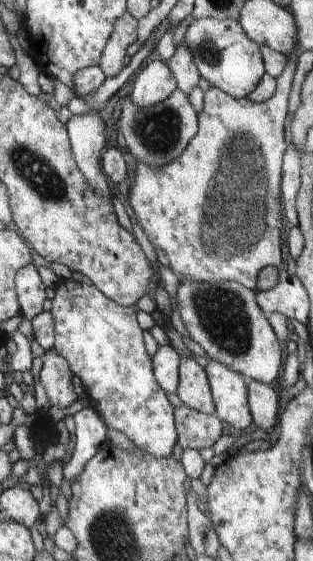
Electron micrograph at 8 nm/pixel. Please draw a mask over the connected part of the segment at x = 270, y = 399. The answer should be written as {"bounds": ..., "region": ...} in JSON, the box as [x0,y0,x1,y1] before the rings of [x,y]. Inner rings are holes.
{"bounds":[243,376,279,432],"region":[[[243,376],[247,383],[247,395],[252,428],[271,432],[277,421],[279,413],[279,392],[266,383],[253,381],[249,377]]]}

